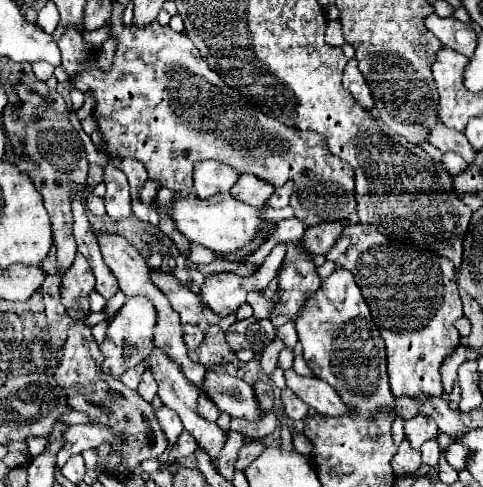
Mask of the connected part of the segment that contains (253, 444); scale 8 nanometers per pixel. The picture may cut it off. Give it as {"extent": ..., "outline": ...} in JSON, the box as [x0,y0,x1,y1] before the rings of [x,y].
{"extent":[237,441,265,469],"outline":[[[247,441],[245,443],[245,447],[241,449],[241,453],[239,453],[239,459],[237,459],[237,469],[247,469],[247,465],[249,463],[253,463],[263,451],[265,451],[265,443],[263,441]]]}

